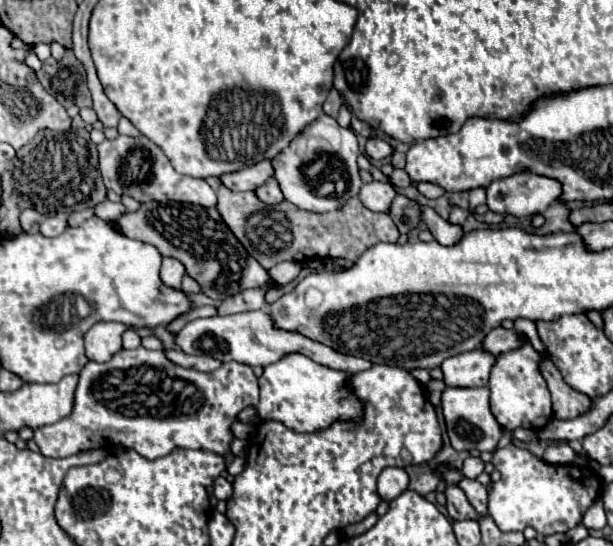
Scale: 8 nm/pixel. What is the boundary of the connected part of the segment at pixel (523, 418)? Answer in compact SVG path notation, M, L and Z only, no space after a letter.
M521 347L519 351L497 357L489 379L491 411L505 429L529 429L529 425L547 425L551 421L551 395L547 383L543 383L543 377L539 375L539 361L541 355L533 347Z

